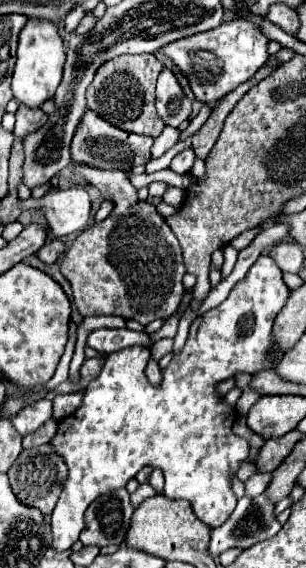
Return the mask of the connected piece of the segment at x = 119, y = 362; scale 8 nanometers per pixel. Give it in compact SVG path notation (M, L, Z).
M260 255L244 279L234 285L228 299L198 319L196 337L188 337L178 359L172 359L172 363L162 371L162 387L152 387L144 373L150 359L150 349L126 347L106 357L108 361L104 363L102 373L86 389L82 407L58 423L58 433L50 441L68 465L68 479L52 511L52 543L56 551L68 551L78 541L78 535L84 529L84 511L98 495L124 487L144 465L160 467L166 477L164 495L168 499L190 501L194 515L210 529L220 527L232 515L236 507L236 495L230 489L230 475L234 475L240 461L248 457L248 443L232 435L232 423L239 416L236 415L235 407L226 405L224 399L216 395L214 387L218 381L224 381L240 371L252 375L256 371L274 367L276 359L268 361L268 349L272 345L270 331L288 297L290 289L286 287L278 265L270 255Z

